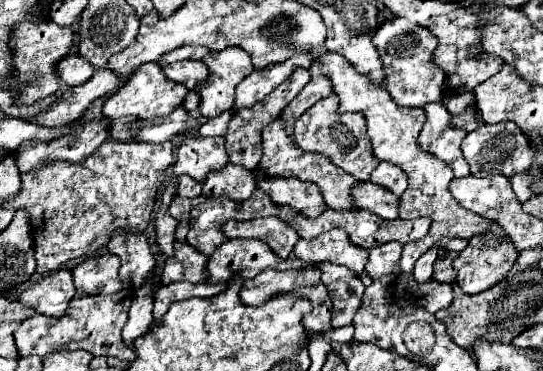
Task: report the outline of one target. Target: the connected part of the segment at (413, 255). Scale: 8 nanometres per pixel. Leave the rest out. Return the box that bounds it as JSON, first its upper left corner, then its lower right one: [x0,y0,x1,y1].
[316,53,506,273]

